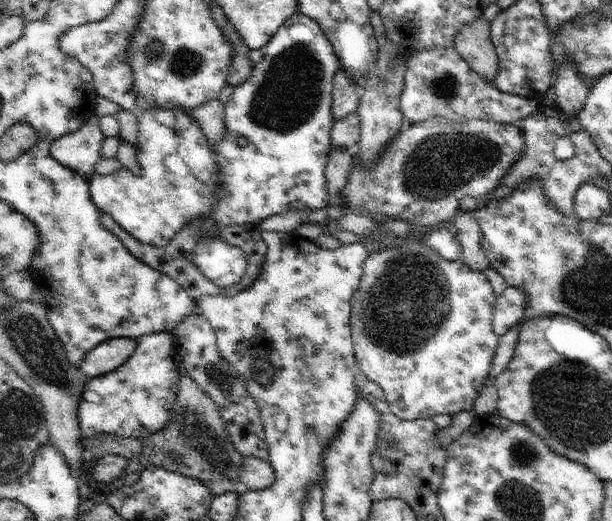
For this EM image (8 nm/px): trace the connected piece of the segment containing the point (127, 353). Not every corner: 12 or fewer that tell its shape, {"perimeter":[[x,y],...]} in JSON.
{"perimeter":[[134,339],[106,340],[80,362],[90,378],[112,373],[136,351]]}

